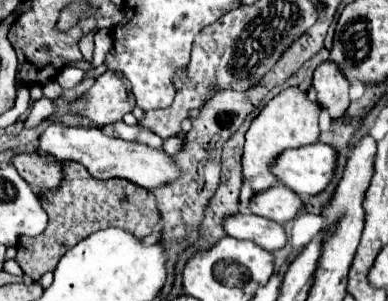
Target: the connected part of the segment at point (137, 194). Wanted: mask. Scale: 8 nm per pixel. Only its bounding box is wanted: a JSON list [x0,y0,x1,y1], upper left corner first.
[16,161,160,281]

